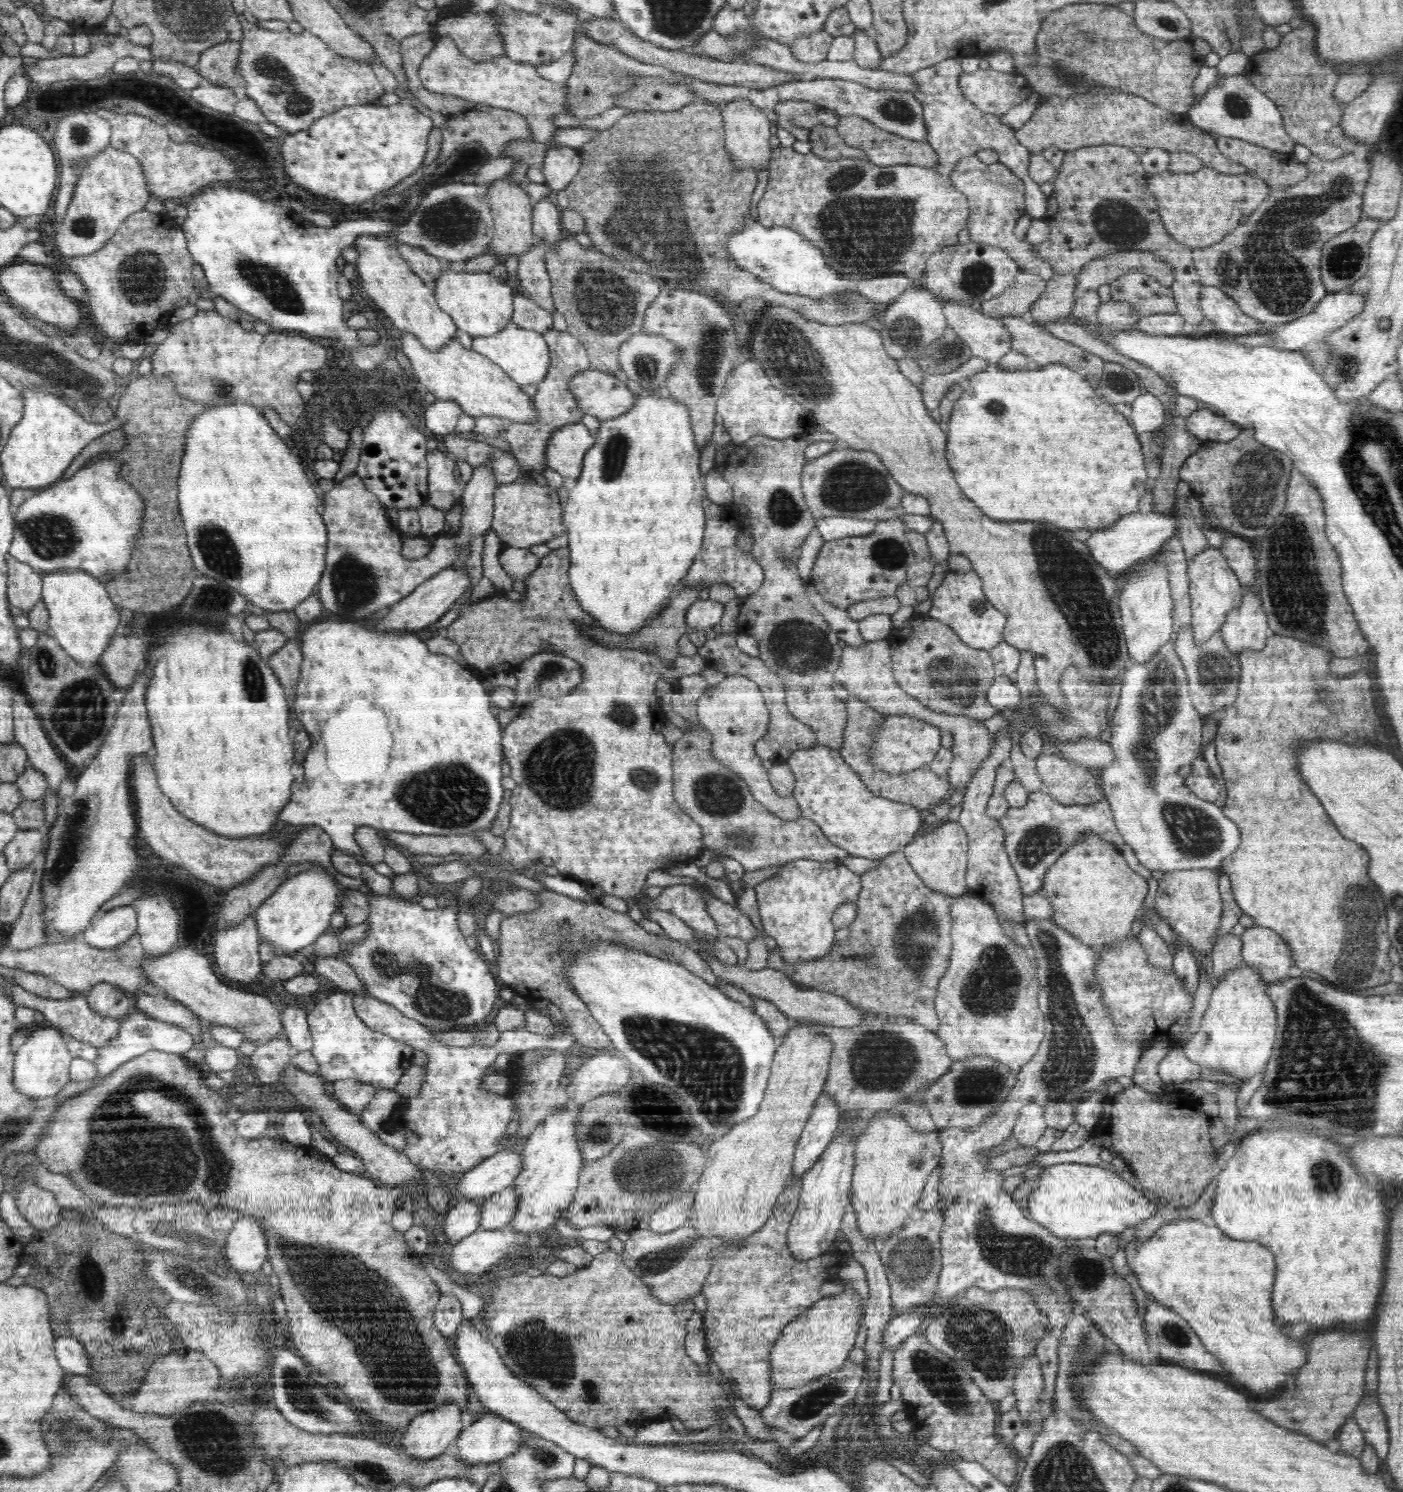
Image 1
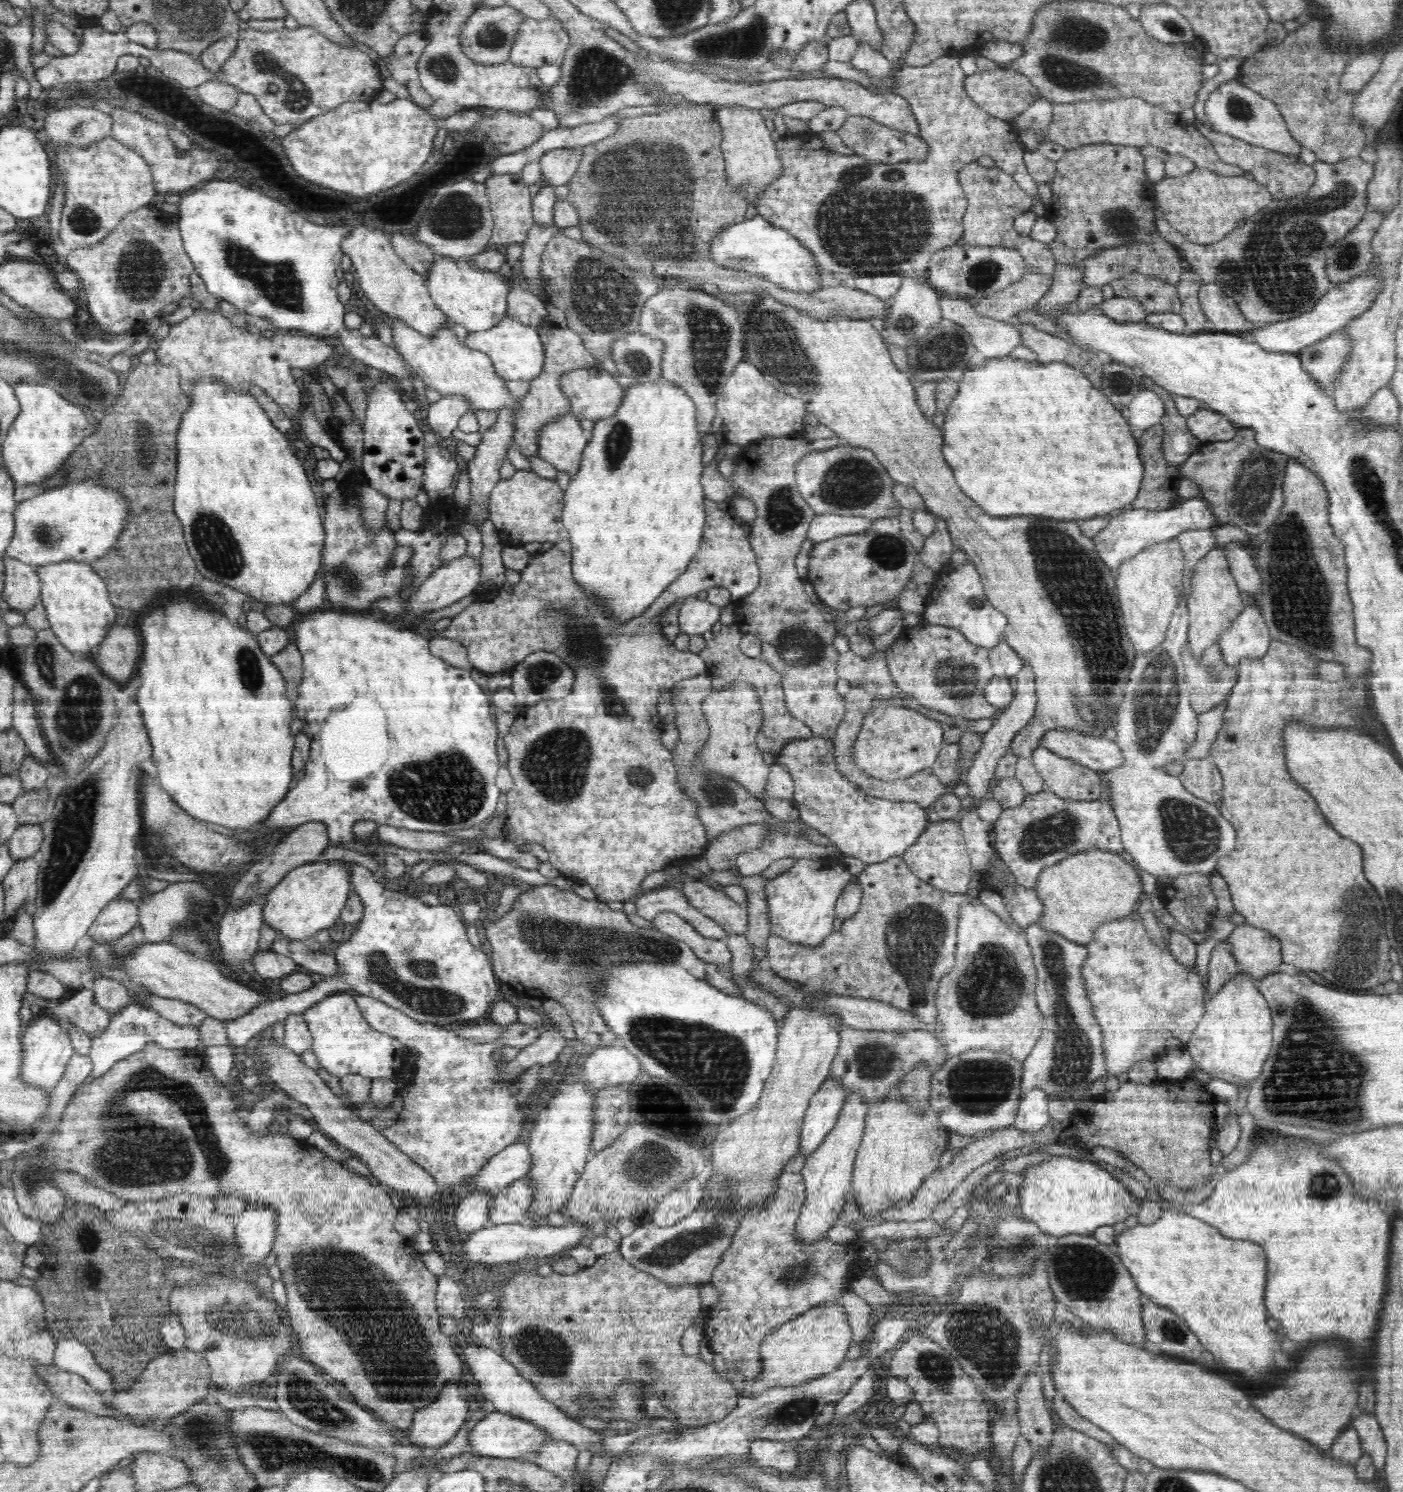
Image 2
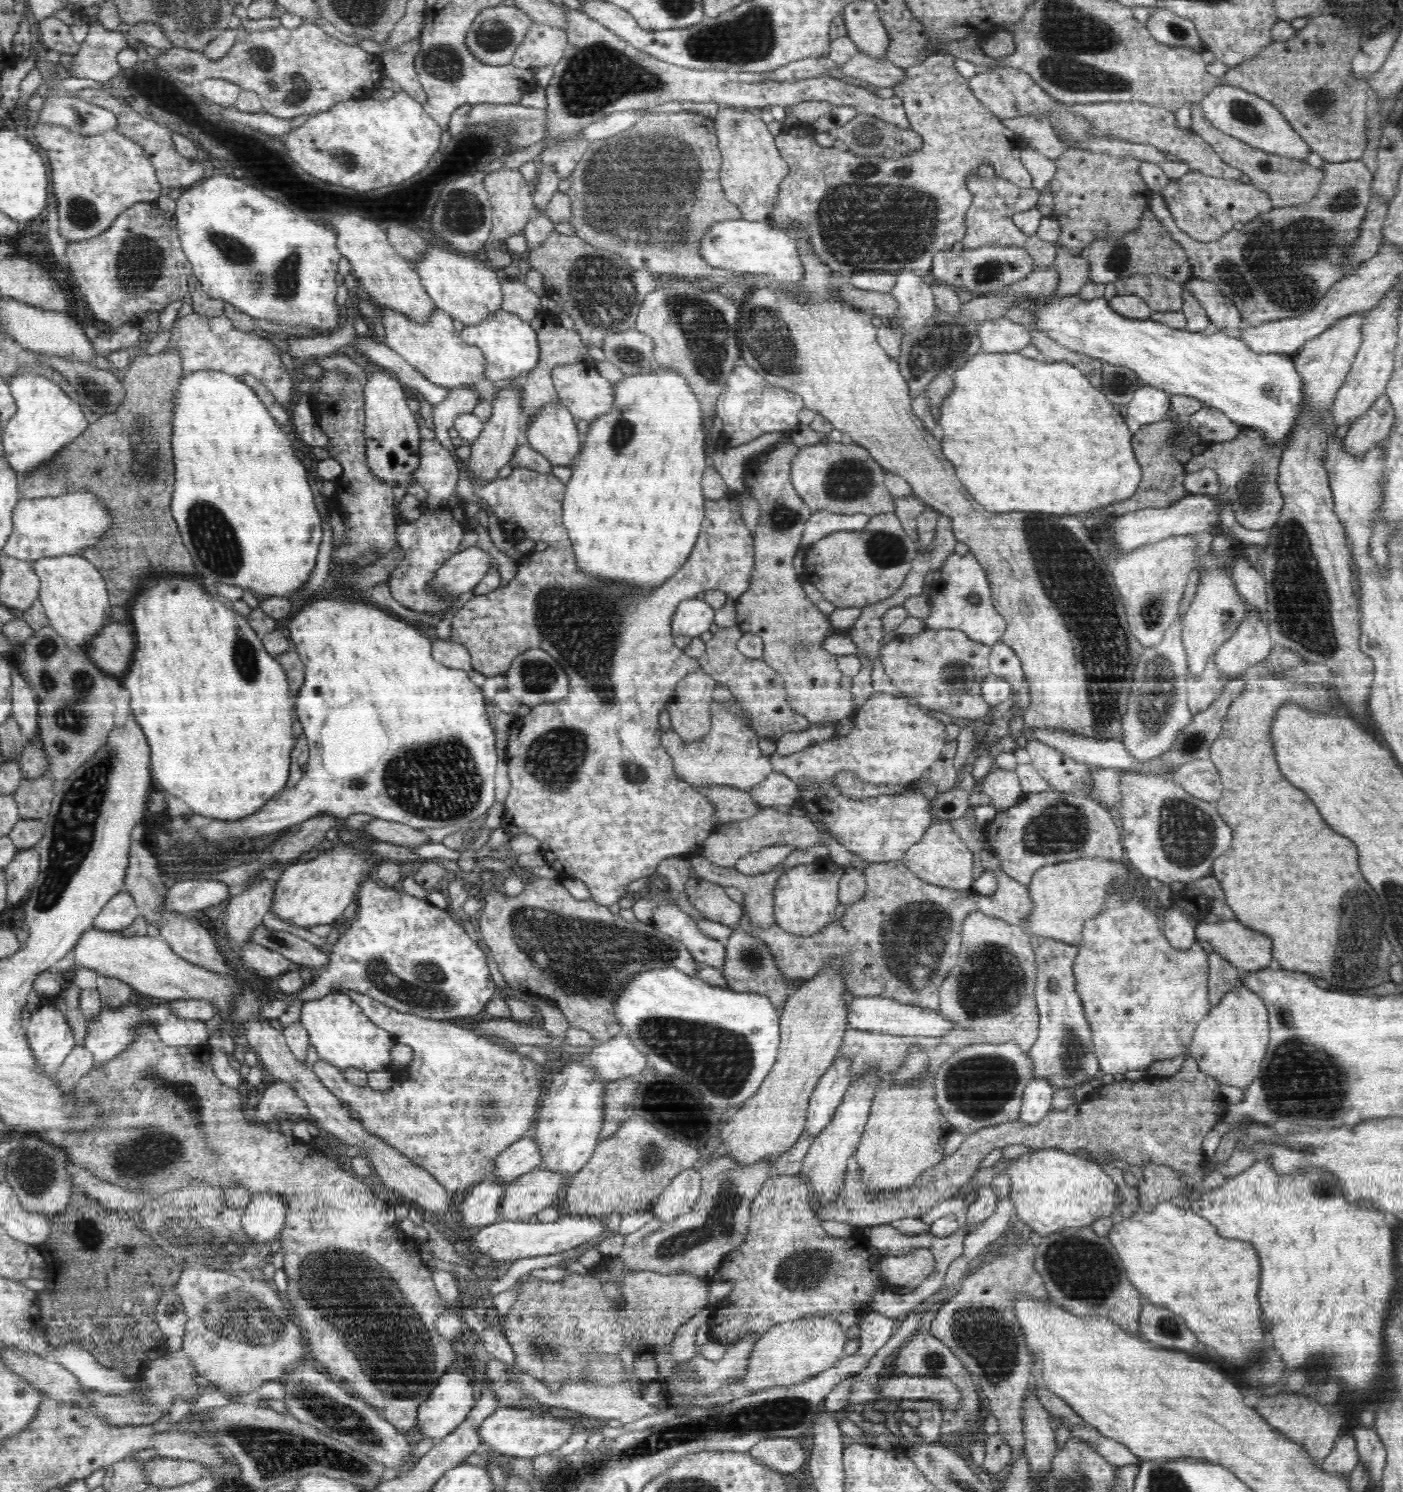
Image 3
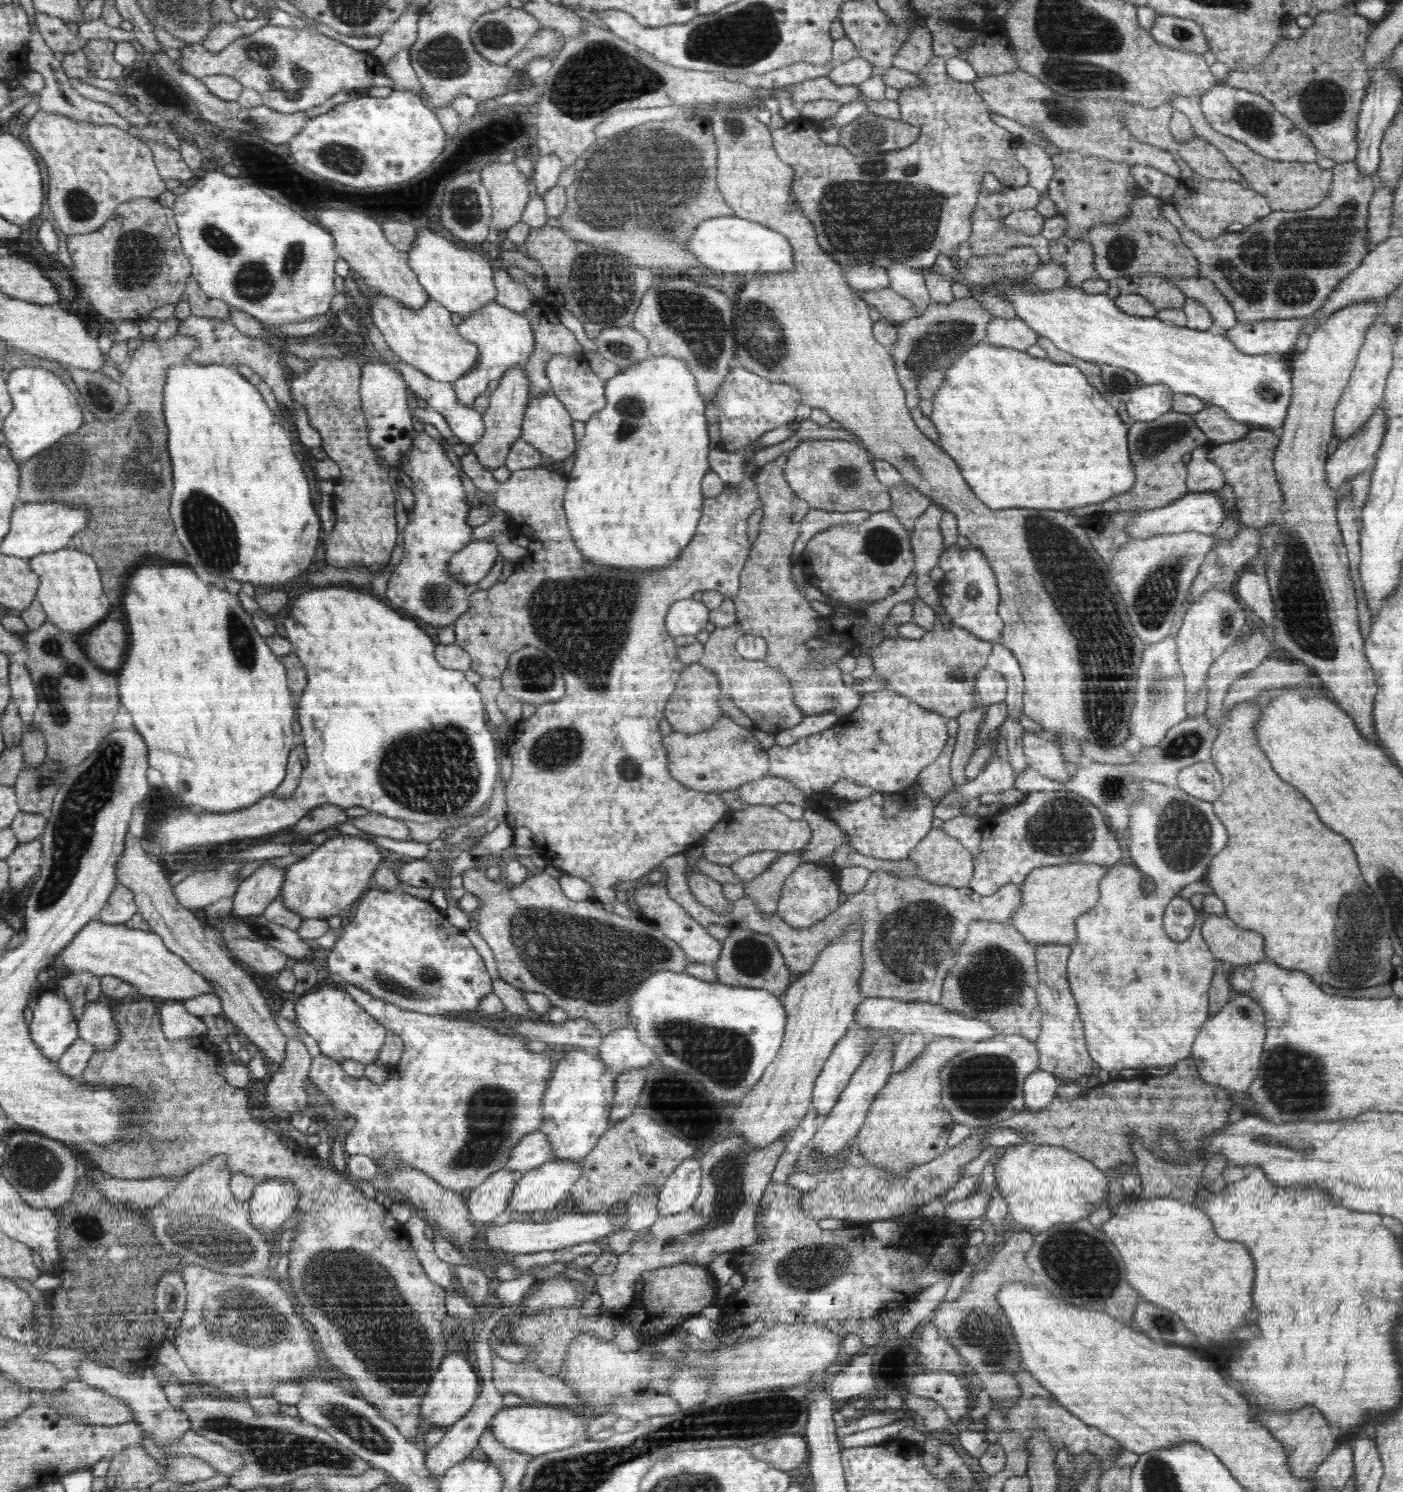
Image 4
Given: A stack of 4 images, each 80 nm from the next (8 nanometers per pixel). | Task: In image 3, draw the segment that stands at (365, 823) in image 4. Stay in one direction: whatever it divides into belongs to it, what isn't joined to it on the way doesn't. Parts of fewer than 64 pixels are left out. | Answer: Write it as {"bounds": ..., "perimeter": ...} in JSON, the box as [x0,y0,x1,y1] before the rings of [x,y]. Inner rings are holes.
{"bounds":[363,817,432,848],"perimeter":[[[373,817],[373,820],[363,828],[368,835],[393,845],[412,848],[412,846],[432,844],[424,833],[406,825],[396,824],[394,821],[382,821]]]}

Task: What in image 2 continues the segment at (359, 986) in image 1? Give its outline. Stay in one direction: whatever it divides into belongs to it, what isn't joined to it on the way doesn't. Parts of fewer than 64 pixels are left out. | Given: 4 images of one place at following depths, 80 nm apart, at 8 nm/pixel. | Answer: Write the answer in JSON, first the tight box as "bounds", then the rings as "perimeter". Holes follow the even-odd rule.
{"bounds":[271,934,338,978],"perimeter":[[[280,934],[271,942],[271,950],[295,960],[305,972],[316,973],[324,978],[338,976],[338,967],[332,950],[312,950],[304,941],[288,940]]]}

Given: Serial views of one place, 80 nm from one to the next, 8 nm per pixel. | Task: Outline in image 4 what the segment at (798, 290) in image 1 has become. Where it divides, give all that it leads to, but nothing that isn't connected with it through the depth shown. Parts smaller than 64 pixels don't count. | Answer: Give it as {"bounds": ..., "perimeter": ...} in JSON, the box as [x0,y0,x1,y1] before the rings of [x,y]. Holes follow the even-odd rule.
{"bounds":[686,216,795,273],"perimeter":[[[737,216],[712,218],[704,222],[694,234],[692,242],[686,244],[688,252],[692,252],[700,264],[716,272],[738,273],[782,273],[795,269],[794,254],[791,243],[783,234],[771,227],[762,226],[759,222],[744,220]]]}

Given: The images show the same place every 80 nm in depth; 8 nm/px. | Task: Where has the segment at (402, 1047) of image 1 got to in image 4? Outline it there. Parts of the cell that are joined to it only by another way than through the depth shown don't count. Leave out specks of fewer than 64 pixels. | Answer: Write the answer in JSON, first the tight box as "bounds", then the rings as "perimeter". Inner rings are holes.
{"bounds":[294,986,386,1066],"perimeter":[[[324,986],[320,990],[308,991],[294,1005],[295,1022],[320,1045],[321,1054],[338,1062],[358,1061],[366,1066],[376,1064],[377,1052],[384,1044],[386,1029],[364,1007],[340,988]]]}

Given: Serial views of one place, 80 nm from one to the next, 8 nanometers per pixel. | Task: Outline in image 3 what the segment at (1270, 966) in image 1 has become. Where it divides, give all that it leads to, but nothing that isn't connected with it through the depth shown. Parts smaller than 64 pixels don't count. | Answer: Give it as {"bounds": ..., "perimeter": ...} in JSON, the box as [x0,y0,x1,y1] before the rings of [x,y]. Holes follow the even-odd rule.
{"bounds":[1195,919,1274,973],"perimeter":[[[1237,919],[1223,920],[1214,923],[1198,924],[1195,930],[1198,941],[1208,942],[1213,952],[1225,958],[1241,973],[1260,973],[1270,964],[1274,952],[1274,942],[1264,933],[1248,928]]]}

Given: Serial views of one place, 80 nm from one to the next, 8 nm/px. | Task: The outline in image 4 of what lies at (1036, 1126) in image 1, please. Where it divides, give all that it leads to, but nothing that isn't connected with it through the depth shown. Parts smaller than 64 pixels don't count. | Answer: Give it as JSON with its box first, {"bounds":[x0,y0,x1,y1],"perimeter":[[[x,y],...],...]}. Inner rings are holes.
{"bounds":[1023,1069,1058,1114],"perimeter":[[[1040,1069],[1030,1073],[1023,1084],[1026,1109],[1036,1114],[1038,1110],[1046,1108],[1047,1104],[1055,1097],[1056,1088],[1058,1088],[1058,1082],[1052,1073]]]}

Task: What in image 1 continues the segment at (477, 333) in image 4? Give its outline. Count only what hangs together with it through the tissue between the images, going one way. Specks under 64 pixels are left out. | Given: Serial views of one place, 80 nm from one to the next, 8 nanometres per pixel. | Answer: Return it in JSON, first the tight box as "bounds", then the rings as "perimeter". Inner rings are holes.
{"bounds":[424,322,551,436],"perimeter":[[[511,322],[502,332],[490,337],[474,337],[472,347],[475,352],[484,355],[494,365],[500,366],[504,373],[518,386],[535,385],[547,377],[551,366],[551,354],[548,351],[546,339],[542,333],[534,330],[526,330]],[[438,399],[434,404],[426,405],[424,420],[430,432],[444,436],[456,433],[457,423],[462,416],[456,402]]]}

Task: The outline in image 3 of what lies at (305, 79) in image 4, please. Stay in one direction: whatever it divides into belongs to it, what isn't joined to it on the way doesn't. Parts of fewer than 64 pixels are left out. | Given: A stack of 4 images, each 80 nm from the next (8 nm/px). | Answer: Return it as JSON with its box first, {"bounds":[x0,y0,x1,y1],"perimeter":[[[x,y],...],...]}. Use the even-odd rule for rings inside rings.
{"bounds":[154,23,383,118],"perimeter":[[[302,23],[296,29],[278,26],[248,32],[238,28],[238,38],[226,56],[210,61],[203,51],[168,48],[154,64],[181,84],[197,87],[207,78],[230,81],[256,93],[263,110],[278,118],[296,118],[300,114],[323,113],[342,101],[372,98],[383,78],[379,58],[358,45],[348,45],[328,35],[314,23]]]}

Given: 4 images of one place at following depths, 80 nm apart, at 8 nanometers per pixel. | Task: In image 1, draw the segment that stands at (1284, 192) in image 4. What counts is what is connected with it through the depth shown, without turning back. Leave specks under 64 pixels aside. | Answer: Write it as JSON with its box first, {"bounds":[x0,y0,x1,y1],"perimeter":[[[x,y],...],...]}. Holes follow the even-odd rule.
{"bounds":[1215,136,1307,189],"perimeter":[[[1215,136],[1218,151],[1228,160],[1254,170],[1256,176],[1270,187],[1284,189],[1300,182],[1307,174],[1307,168],[1292,153],[1277,153],[1239,138]]]}

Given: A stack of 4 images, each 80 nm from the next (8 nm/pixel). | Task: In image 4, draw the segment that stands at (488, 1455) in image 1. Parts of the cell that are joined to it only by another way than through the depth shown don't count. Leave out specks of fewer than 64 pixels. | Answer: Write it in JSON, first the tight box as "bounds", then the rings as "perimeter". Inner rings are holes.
{"bounds":[488,1401,591,1457],"perimeter":[[[514,1401],[496,1413],[488,1427],[506,1448],[536,1457],[556,1450],[565,1450],[584,1441],[589,1417],[591,1416],[566,1412],[552,1405],[517,1404]]]}

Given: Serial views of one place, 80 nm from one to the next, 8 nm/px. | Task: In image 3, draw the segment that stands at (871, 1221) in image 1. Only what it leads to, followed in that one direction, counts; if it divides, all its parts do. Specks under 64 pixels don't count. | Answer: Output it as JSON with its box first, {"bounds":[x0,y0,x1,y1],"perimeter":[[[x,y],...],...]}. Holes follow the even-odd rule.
{"bounds":[856,1073,955,1193],"perimeter":[[[924,1073],[916,1083],[887,1083],[874,1094],[870,1116],[856,1149],[862,1183],[870,1193],[908,1188],[927,1168],[944,1158],[944,1144],[955,1131],[938,1110],[933,1074]]]}

